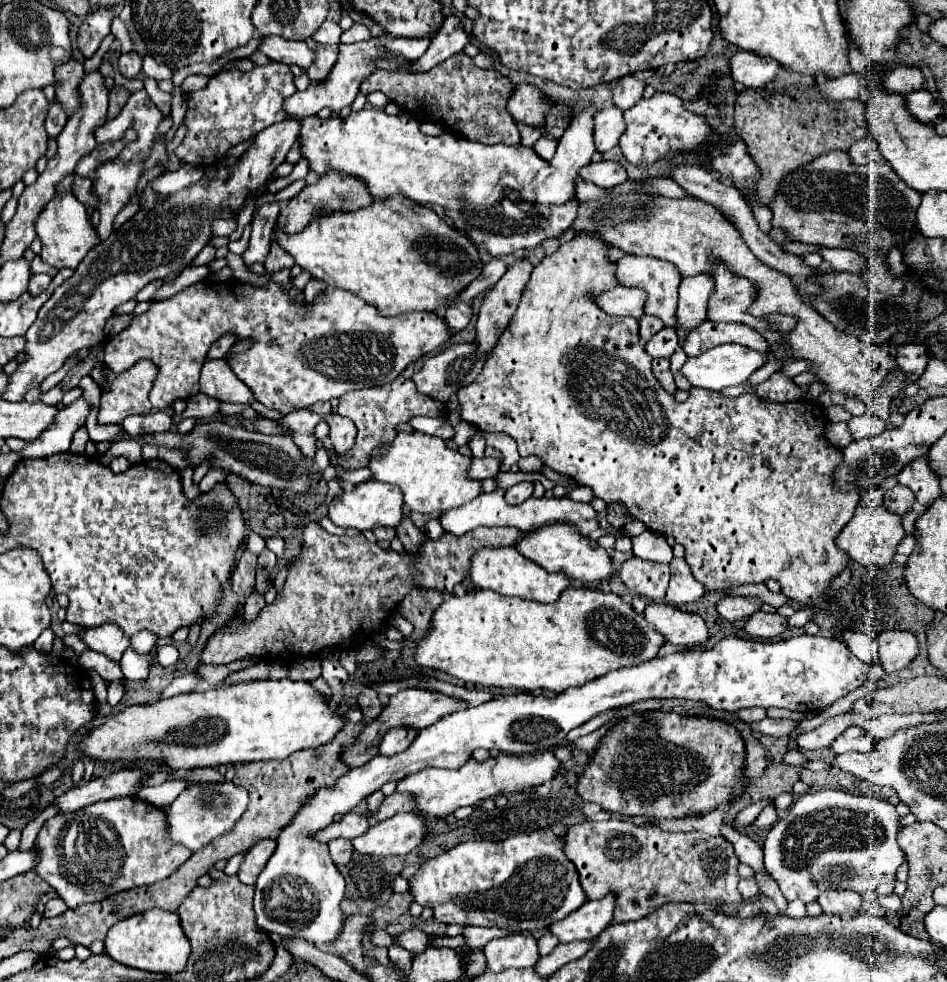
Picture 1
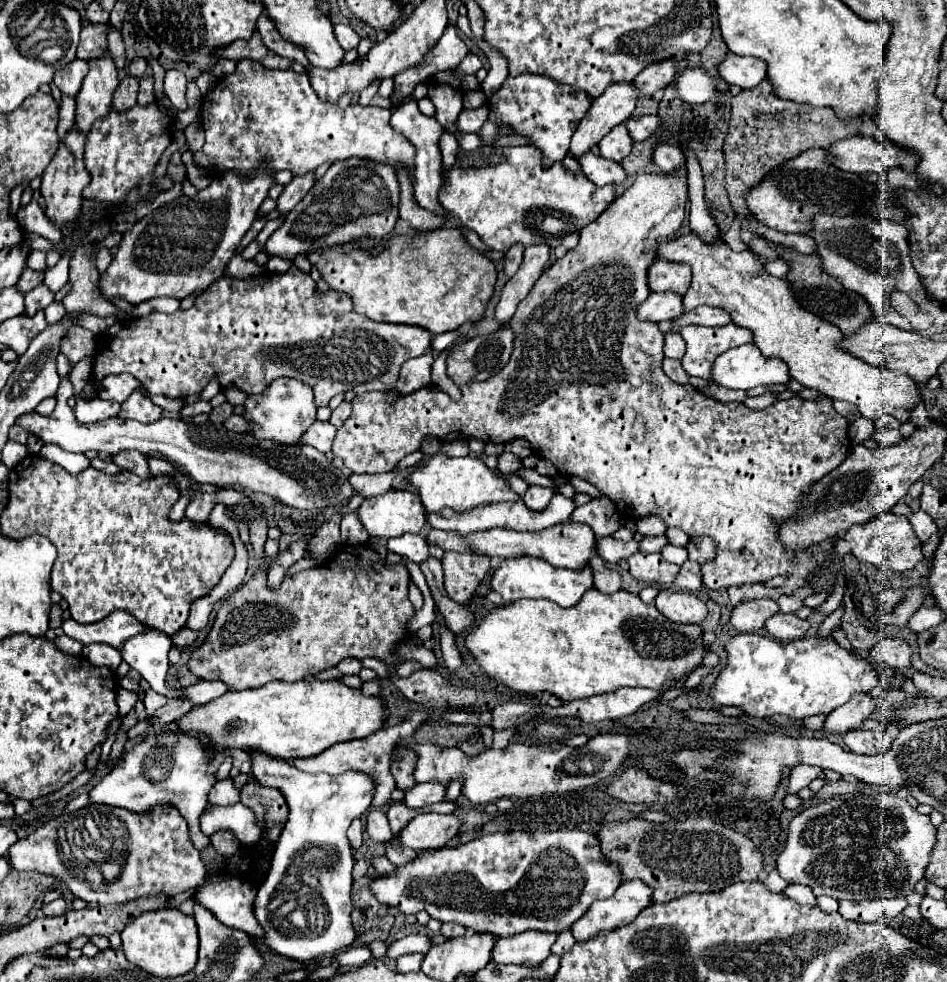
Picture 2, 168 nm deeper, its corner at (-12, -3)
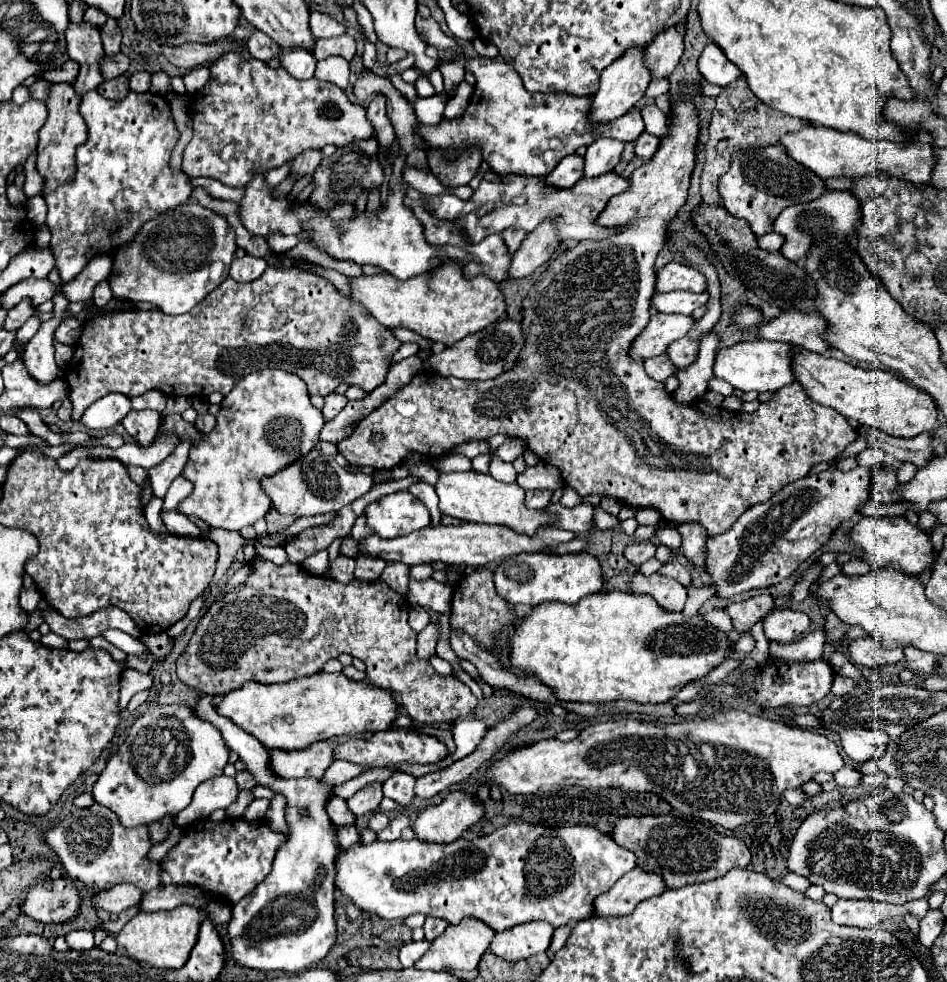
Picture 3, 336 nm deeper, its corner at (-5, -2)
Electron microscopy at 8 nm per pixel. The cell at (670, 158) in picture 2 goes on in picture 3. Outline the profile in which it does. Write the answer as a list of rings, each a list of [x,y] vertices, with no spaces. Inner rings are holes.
[[[641,132],[641,136],[635,140],[635,154],[645,158],[645,160],[651,160],[655,150],[659,146],[659,138],[649,134],[649,132]]]

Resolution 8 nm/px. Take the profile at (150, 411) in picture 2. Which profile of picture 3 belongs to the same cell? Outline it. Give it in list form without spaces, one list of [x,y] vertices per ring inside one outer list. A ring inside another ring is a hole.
[[[131,410],[125,418],[123,418],[123,426],[129,432],[129,436],[133,436],[137,440],[139,446],[149,446],[153,442],[153,438],[159,432],[159,424],[161,424],[161,416],[155,410]]]

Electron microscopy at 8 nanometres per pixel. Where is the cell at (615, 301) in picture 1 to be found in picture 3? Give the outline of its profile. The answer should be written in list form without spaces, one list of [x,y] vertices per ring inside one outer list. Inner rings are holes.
[[[667,292],[667,294],[655,294],[653,296],[653,306],[659,312],[665,314],[693,314],[695,308],[705,306],[709,300],[709,294],[693,294],[693,292]]]

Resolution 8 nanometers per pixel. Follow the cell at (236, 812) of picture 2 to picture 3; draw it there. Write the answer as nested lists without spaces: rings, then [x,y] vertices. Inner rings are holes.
[[[253,800],[251,806],[245,810],[243,818],[247,818],[247,820],[261,820],[265,816],[267,808],[269,808],[269,802],[271,800]]]

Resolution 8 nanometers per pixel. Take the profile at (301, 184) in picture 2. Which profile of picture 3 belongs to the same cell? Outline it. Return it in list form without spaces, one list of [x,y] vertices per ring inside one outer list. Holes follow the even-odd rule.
[[[321,150],[319,152],[301,152],[295,160],[293,160],[293,170],[291,174],[297,174],[299,178],[303,174],[313,174],[315,168],[321,162]]]

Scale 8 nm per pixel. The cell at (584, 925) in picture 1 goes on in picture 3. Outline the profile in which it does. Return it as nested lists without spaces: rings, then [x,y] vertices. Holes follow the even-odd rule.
[[[633,868],[611,890],[595,900],[595,916],[623,916],[633,912],[639,902],[661,896],[663,892],[665,884],[661,876]]]

